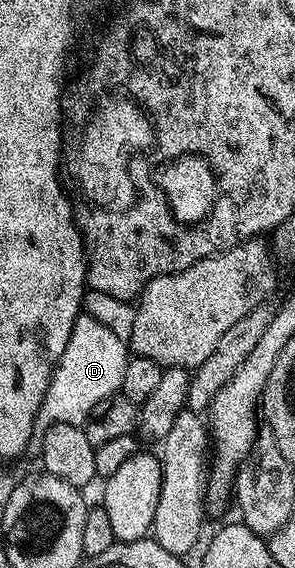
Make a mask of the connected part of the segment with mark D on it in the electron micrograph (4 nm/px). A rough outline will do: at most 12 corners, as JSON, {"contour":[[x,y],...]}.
{"contour":[[81,313],[35,418],[83,427],[122,392],[129,347]]}

